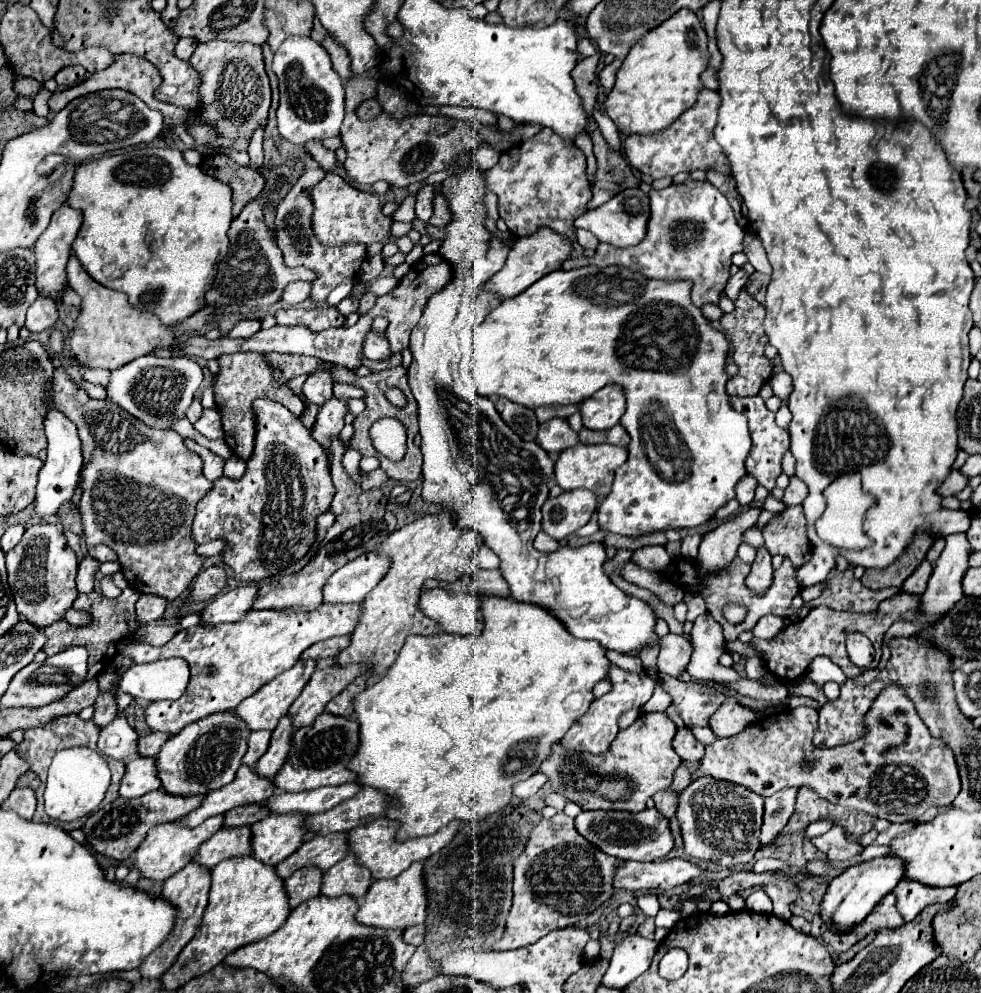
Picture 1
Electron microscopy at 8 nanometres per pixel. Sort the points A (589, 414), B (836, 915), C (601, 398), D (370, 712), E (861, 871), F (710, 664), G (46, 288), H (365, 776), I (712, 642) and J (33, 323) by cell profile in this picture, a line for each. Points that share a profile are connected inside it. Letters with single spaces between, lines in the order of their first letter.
A C
B E
D H
F I
G
J

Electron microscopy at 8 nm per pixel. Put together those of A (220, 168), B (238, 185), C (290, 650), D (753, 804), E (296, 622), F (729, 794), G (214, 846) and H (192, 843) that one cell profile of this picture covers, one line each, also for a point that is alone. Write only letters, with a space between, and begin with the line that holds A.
A B
C E
D F
G
H

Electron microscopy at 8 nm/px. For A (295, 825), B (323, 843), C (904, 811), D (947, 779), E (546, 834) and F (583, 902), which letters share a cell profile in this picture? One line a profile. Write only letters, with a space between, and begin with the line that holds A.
A
B
C D
E F

